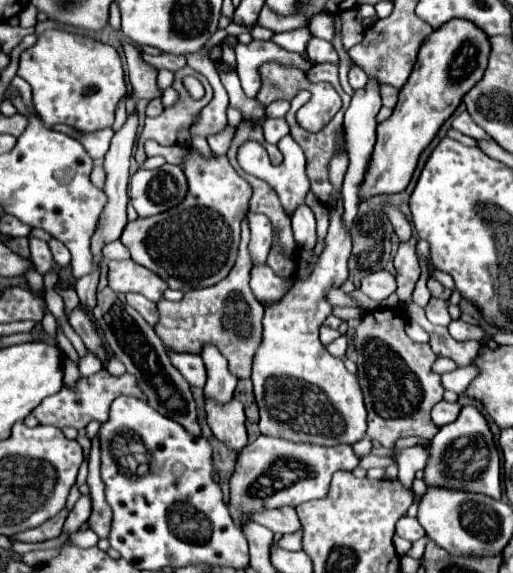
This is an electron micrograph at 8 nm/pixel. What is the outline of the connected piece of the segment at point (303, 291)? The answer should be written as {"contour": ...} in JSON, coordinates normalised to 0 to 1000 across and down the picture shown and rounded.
{"contour":[[[669,255],[669,269],[661,265],[645,276],[641,290],[641,311],[653,325],[653,349],[641,360],[645,391],[634,412],[634,433],[610,468],[610,478],[598,489],[579,489],[548,527],[517,541],[513,593],[493,625],[489,653],[493,684],[509,723],[509,757],[618,778],[692,775],[712,764],[715,750],[715,716],[696,660],[673,642],[669,628],[645,621],[622,593],[622,569],[649,545],[649,534],[634,513],[645,503],[665,503],[680,482],[676,454],[684,447],[684,415],[665,391],[665,321],[673,297],[676,265]]]}

